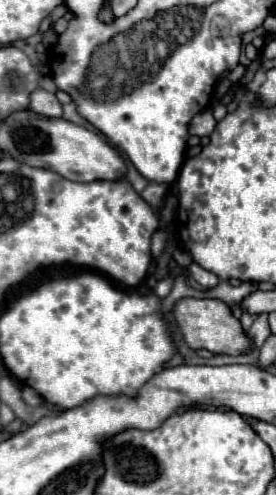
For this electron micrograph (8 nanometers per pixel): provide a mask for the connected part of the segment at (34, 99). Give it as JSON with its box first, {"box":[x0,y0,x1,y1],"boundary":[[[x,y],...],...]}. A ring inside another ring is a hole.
{"box":[29,88,63,118],"boundary":[[[39,88],[31,94],[29,108],[47,118],[61,118],[61,114],[63,114],[63,108],[61,108],[61,102],[57,100],[57,96],[43,88]]]}

